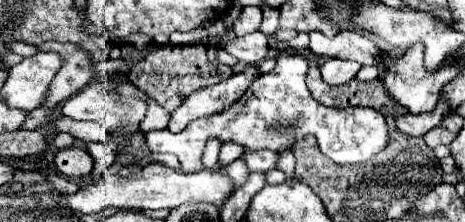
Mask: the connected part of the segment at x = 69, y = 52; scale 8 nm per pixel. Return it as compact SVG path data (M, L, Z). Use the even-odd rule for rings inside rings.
M46 42L40 46L40 50L52 50L58 52L62 58L62 68L54 76L50 90L44 98L42 108L54 108L60 102L74 96L80 88L84 88L94 76L94 62L90 62L88 52L74 44L60 44L60 42Z

